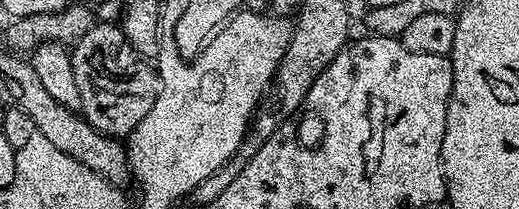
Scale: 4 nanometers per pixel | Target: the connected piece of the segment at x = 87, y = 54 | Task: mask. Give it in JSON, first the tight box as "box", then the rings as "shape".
{"box":[70,24,158,140],"shape":[[[97,24],[75,42],[70,50],[72,63],[74,64],[74,81],[78,83],[78,96],[82,96],[80,110],[85,120],[100,134],[106,134],[110,138],[124,140],[131,135],[133,130],[142,124],[146,112],[154,108],[156,91],[158,89],[158,74],[155,69],[147,66],[147,61],[142,60],[141,55],[126,44],[123,29],[115,25]]]}

